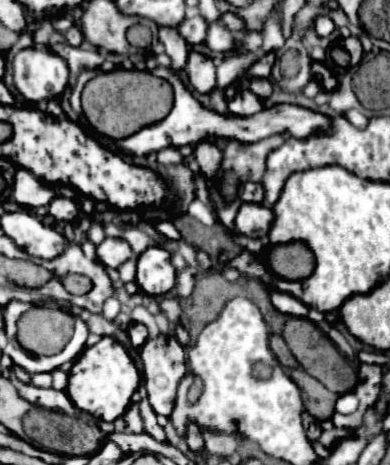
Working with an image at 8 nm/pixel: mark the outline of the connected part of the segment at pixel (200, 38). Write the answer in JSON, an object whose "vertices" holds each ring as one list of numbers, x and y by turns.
{"vertices":[[193,16,193,18,183,20,177,30,179,30,179,34,181,34,191,46,203,44,205,38,207,38,207,22,205,22,205,18,201,18,201,16]]}

